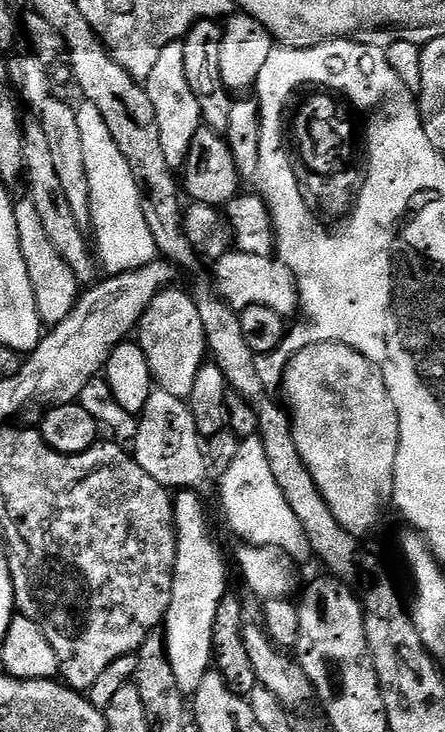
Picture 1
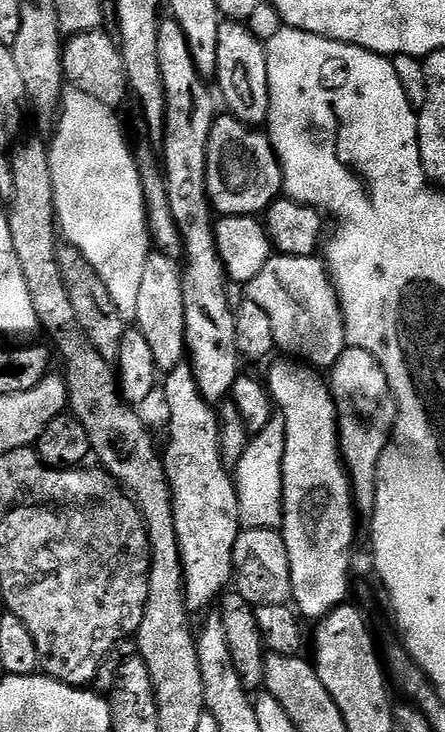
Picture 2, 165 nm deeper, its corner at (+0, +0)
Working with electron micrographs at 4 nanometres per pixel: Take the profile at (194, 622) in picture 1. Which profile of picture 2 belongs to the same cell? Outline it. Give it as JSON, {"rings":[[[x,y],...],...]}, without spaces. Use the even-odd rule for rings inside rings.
{"rings":[[[181,362],[167,372],[162,380],[162,392],[163,388],[164,400],[168,403],[168,449],[165,447],[162,455],[174,502],[174,526],[178,530],[178,546],[184,567],[184,597],[188,599],[189,609],[207,609],[207,604],[212,599],[213,603],[229,587],[228,579],[231,581],[234,576],[232,555],[235,540],[242,529],[236,481],[233,473],[223,465],[217,409],[202,398],[198,382],[194,382],[191,363]]]}

